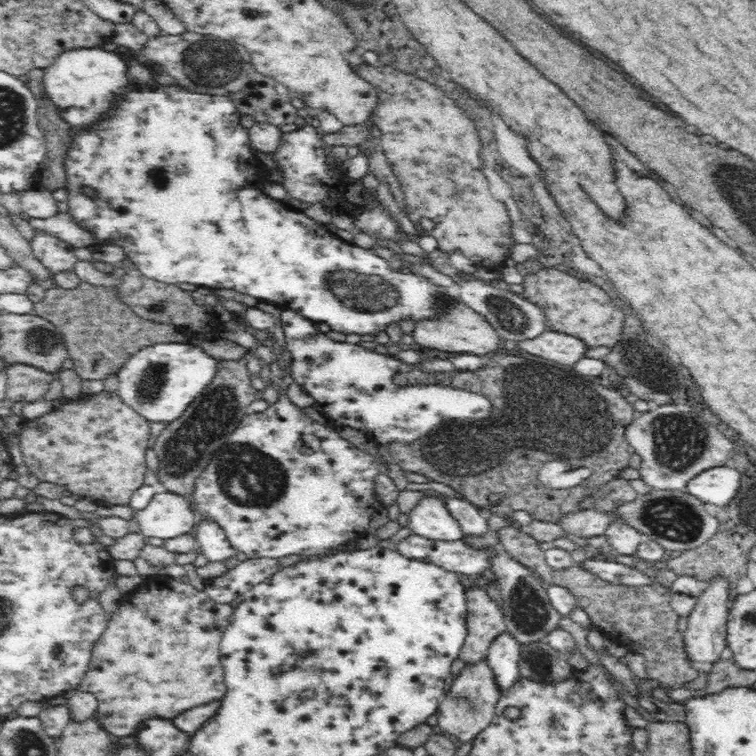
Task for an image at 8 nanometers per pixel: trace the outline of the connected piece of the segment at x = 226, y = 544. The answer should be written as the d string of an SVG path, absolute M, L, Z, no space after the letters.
M216 522L198 524L196 542L200 554L204 554L210 562L228 562L230 558L238 556L238 550L234 550L226 532Z

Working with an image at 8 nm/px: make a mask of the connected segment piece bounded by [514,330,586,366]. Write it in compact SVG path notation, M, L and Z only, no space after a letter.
M544 330L536 338L520 340L514 344L528 354L536 354L540 358L548 358L568 366L574 366L586 352L586 346L582 340L568 334L560 334L560 332L550 332L550 330Z

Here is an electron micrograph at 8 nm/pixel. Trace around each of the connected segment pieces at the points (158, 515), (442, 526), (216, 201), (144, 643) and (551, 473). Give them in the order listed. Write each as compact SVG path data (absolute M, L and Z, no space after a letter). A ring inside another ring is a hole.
M164 492L156 494L152 502L144 508L138 510L136 514L140 522L140 534L146 538L180 538L184 534L190 534L194 528L194 506L188 496Z
M424 492L416 506L408 512L408 528L430 540L464 540L466 534L460 522L450 514L446 498L434 492Z
M154 84L154 88L138 88L138 86L130 86L128 94L124 96L124 100L116 106L116 110L112 112L112 116L108 114L104 118L104 122L100 122L100 126L90 126L84 130L84 138L72 138L70 134L70 146L66 150L64 156L64 170L66 170L66 192L68 192L68 200L62 206L62 210L66 210L74 224L78 224L82 230L90 232L92 238L96 240L96 244L118 244L124 252L126 258L134 264L136 270L140 270L146 278L156 280L156 282L166 282L166 284L194 284L196 288L200 286L212 286L212 290L216 288L234 288L242 294L254 296L258 302L268 302L268 304L276 304L282 310L294 310L302 316L306 316L308 320L320 324L326 322L330 324L332 332L354 332L354 334L374 334L378 330L382 330L386 324L390 322L398 322L400 318L414 318L424 320L424 316L434 314L436 310L432 310L434 306L430 304L430 292L432 288L428 288L428 284L424 282L424 278L412 276L412 274L392 274L388 270L390 262L384 258L374 256L370 250L364 250L360 246L350 246L344 240L338 240L334 234L328 232L326 224L320 224L312 218L308 218L302 210L294 210L292 206L288 206L286 202L278 202L270 196L264 194L262 186L262 178L260 174L252 172L252 170L240 170L244 164L260 164L262 160L256 158L258 154L254 152L254 148L250 146L250 134L248 128L244 128L240 124L240 112L236 110L236 104L228 98L228 96L210 96L210 94L200 94L200 92L190 92L188 88L180 86L180 84L170 84L170 86L162 86L162 84ZM82 186L92 188L96 194L94 196L86 196Z
M166 576L144 580L134 592L124 594L118 608L108 614L108 630L92 648L88 672L78 686L78 692L90 692L98 698L96 714L104 730L116 738L128 738L134 736L136 728L150 716L174 720L190 708L224 698L226 682L220 662L220 642L232 614L232 604L214 602L204 590Z
M546 462L540 468L538 478L548 490L570 492L570 490L580 490L580 486L584 486L584 482L588 482L588 478L592 478L592 470L578 468L578 466L570 468L568 464L562 464L562 462L558 466L554 466L552 462Z

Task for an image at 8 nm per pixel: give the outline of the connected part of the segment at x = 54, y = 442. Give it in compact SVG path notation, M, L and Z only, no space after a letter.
M98 392L92 396L82 396L80 400L64 402L52 412L46 412L38 418L24 420L18 434L18 446L22 450L24 464L40 482L52 482L54 486L66 490L66 494L74 494L80 498L102 500L110 506L130 506L134 492L144 486L146 472L150 472L146 464L150 438L150 422L140 418L136 410L124 404L116 392Z

